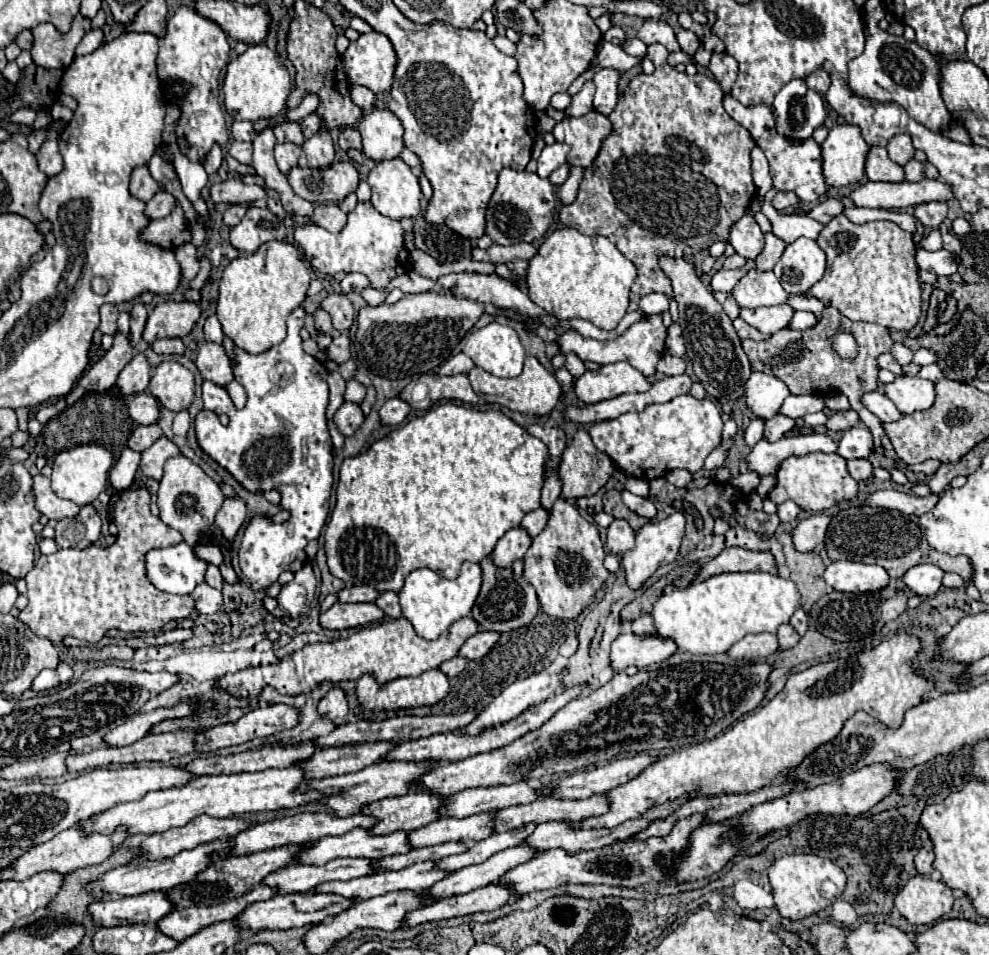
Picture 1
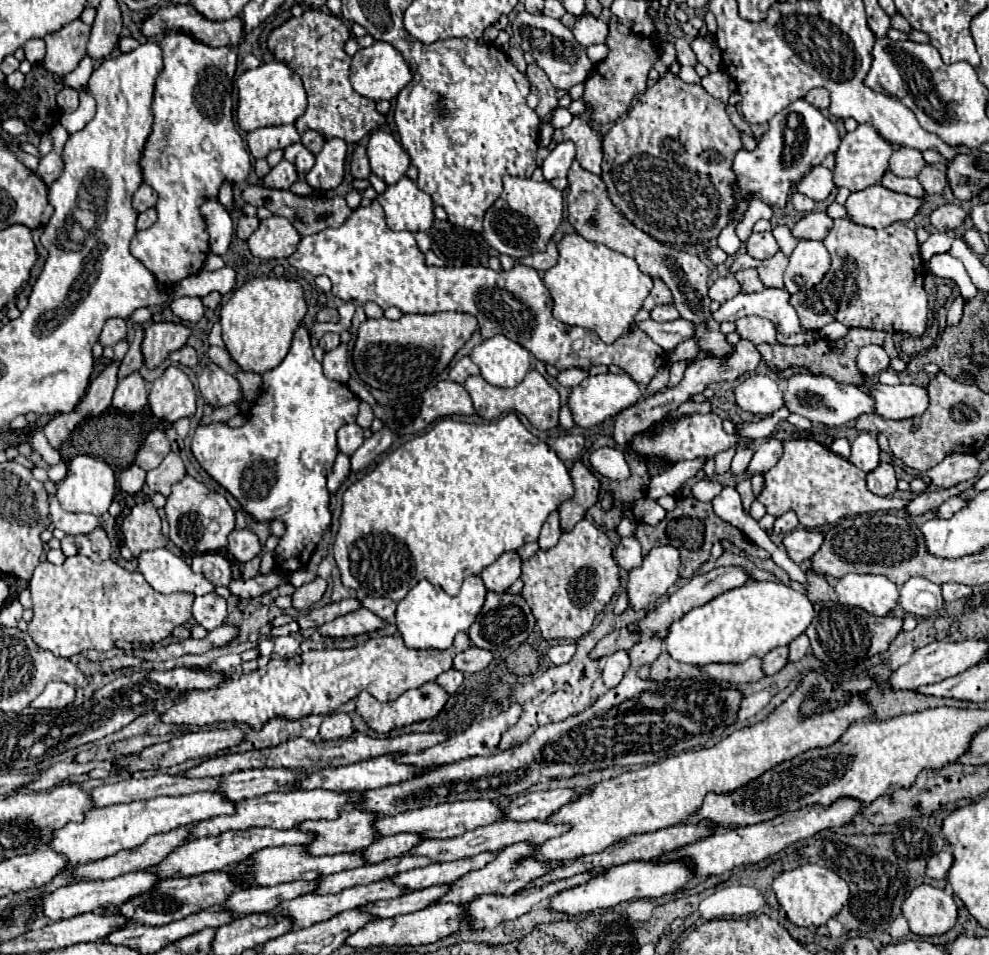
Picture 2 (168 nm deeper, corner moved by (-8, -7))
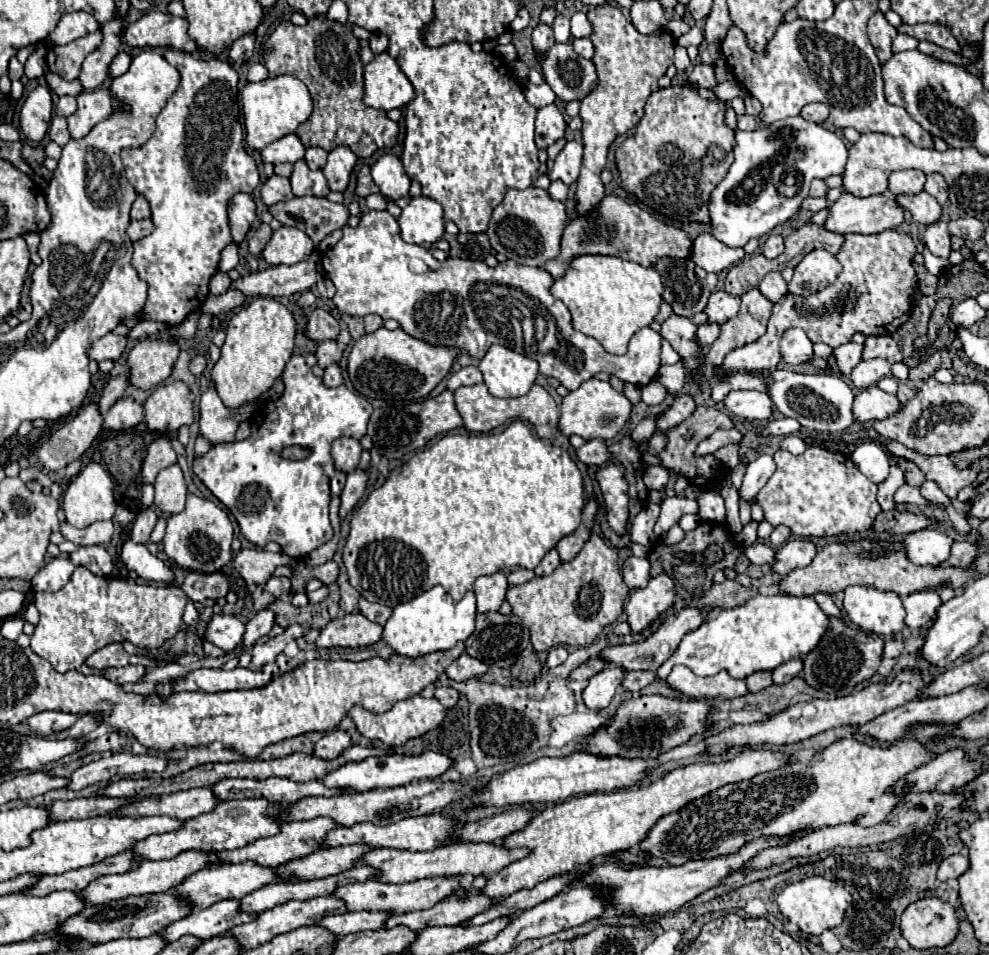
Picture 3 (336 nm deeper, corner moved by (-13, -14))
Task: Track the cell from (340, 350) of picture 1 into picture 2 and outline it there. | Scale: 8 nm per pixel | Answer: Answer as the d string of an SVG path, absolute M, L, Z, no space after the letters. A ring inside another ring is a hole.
M339 345L333 351L325 353L323 359L323 373L339 383L347 383L349 381L349 365L347 365L349 353L347 353L347 345Z

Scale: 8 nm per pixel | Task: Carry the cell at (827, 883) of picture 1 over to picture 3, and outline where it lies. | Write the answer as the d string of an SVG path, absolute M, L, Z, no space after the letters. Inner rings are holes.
M812 876L812 878L804 878L800 882L788 884L776 898L778 908L782 912L782 916L790 922L794 922L804 934L822 934L828 928L836 928L842 924L844 920L844 910L848 908L848 904L852 902L850 892L832 880L826 880L822 876Z

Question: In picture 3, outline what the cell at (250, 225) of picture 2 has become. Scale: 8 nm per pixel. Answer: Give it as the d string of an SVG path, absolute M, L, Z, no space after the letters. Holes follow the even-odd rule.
M260 224L260 228L254 232L254 236L252 236L250 242L248 242L250 254L252 254L252 256L260 256L270 238L272 238L272 228L270 228L268 224Z

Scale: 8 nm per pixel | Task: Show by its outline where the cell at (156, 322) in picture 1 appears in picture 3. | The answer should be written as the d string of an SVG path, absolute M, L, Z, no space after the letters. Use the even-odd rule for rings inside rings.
M140 340L128 352L128 382L140 390L148 390L162 384L170 376L178 354L180 348L176 340Z

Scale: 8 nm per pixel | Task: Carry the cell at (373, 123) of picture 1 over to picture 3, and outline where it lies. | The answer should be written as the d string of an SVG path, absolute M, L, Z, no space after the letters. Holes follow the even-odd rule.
M394 154L380 156L372 166L372 178L380 188L380 194L386 196L388 200L398 200L408 196L410 178L404 172L404 166L398 156Z

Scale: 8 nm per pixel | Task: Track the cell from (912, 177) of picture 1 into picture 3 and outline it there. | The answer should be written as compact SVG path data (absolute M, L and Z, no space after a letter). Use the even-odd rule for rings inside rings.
M930 174L928 180L926 180L924 190L930 196L934 196L942 206L948 202L948 184L946 184L946 180L940 174Z

